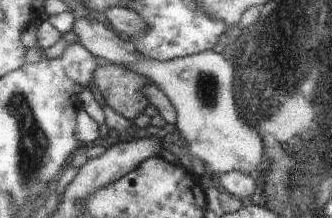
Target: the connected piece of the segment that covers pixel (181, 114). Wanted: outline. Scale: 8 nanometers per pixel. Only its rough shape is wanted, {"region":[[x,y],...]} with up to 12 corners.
{"region":[[104,20],[72,30],[98,58],[146,77],[216,178],[250,174],[264,141],[239,115],[235,74],[208,51],[154,60]]}

